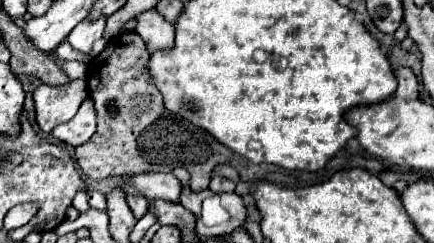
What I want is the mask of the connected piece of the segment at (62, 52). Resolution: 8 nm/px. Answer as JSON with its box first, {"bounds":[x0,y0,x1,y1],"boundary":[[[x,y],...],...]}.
{"bounds":[55,41,79,61],"boundary":[[[63,41],[63,43],[55,49],[55,55],[57,55],[57,59],[61,59],[61,61],[73,61],[73,59],[79,59],[77,51],[71,49],[71,45],[69,45],[67,41]]]}

